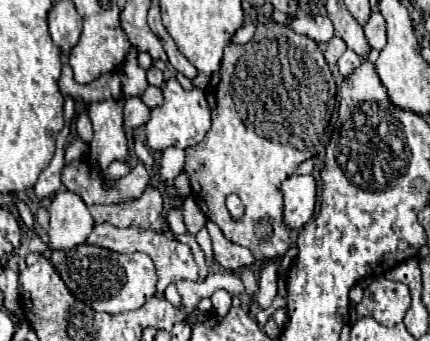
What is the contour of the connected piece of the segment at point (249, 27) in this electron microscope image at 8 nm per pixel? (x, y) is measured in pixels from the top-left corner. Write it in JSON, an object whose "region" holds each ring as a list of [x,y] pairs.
{"region":[[[245,24],[245,26],[241,26],[241,28],[235,32],[235,36],[231,38],[231,44],[243,46],[243,44],[247,44],[247,42],[253,38],[253,34],[255,34],[255,24]]]}

